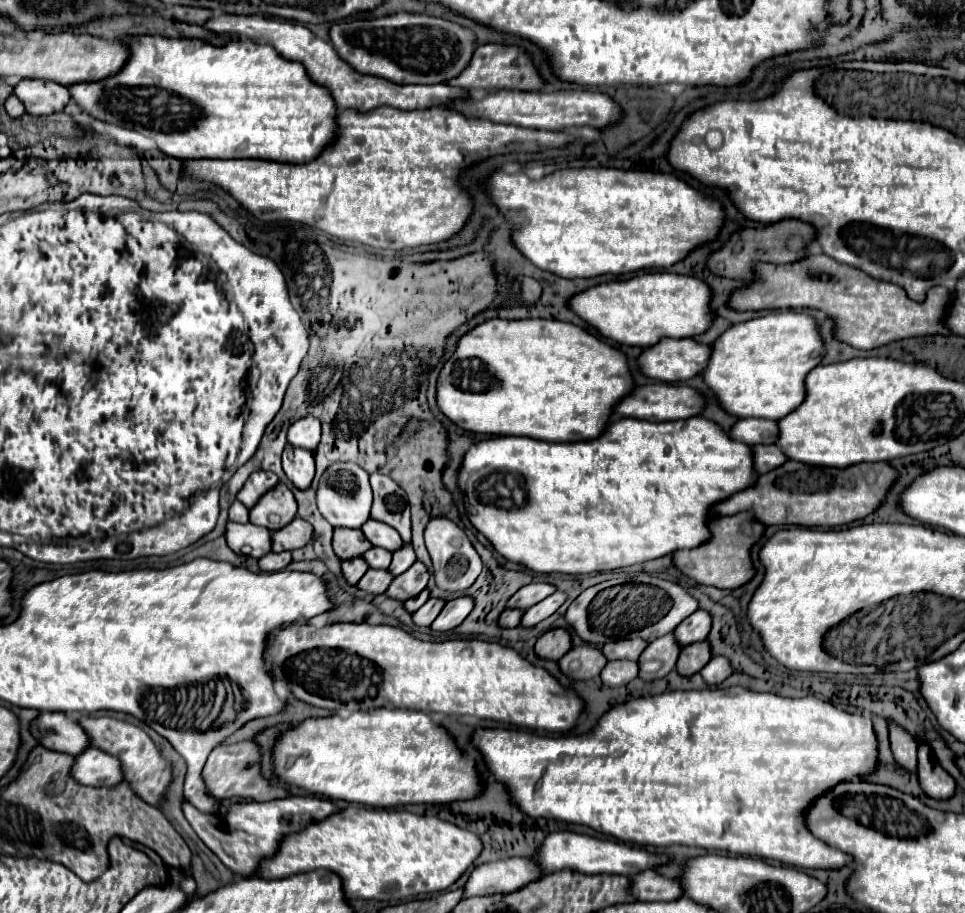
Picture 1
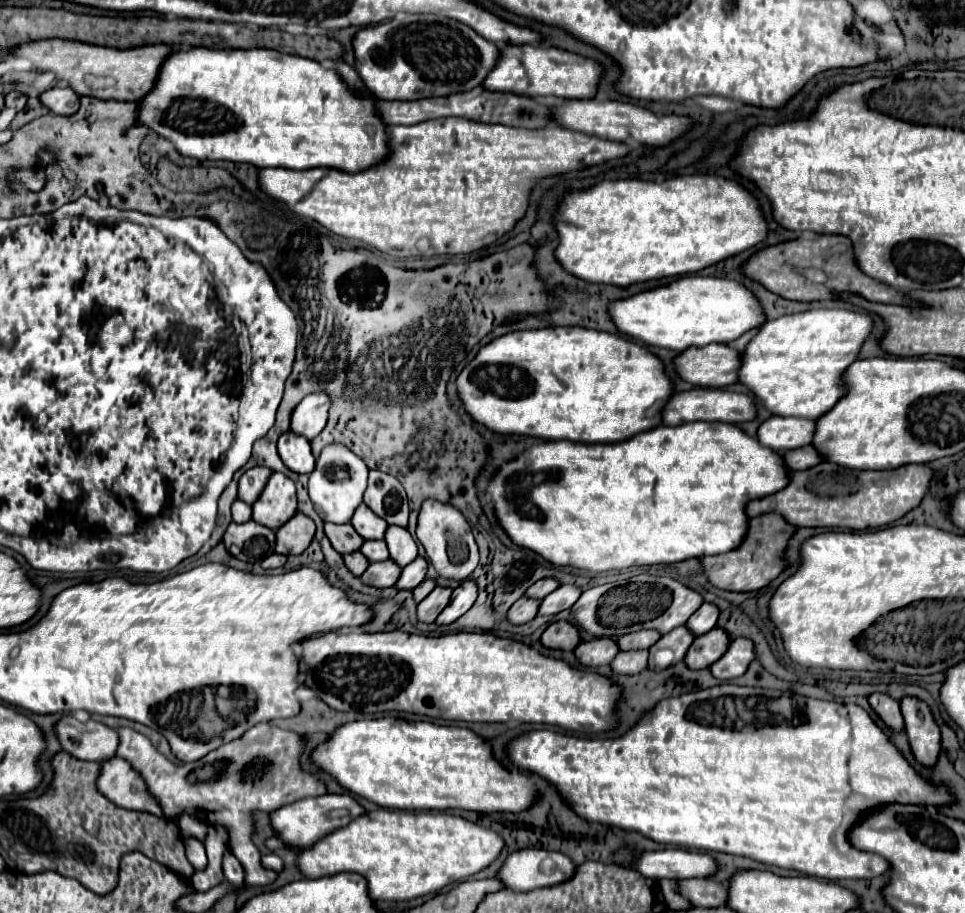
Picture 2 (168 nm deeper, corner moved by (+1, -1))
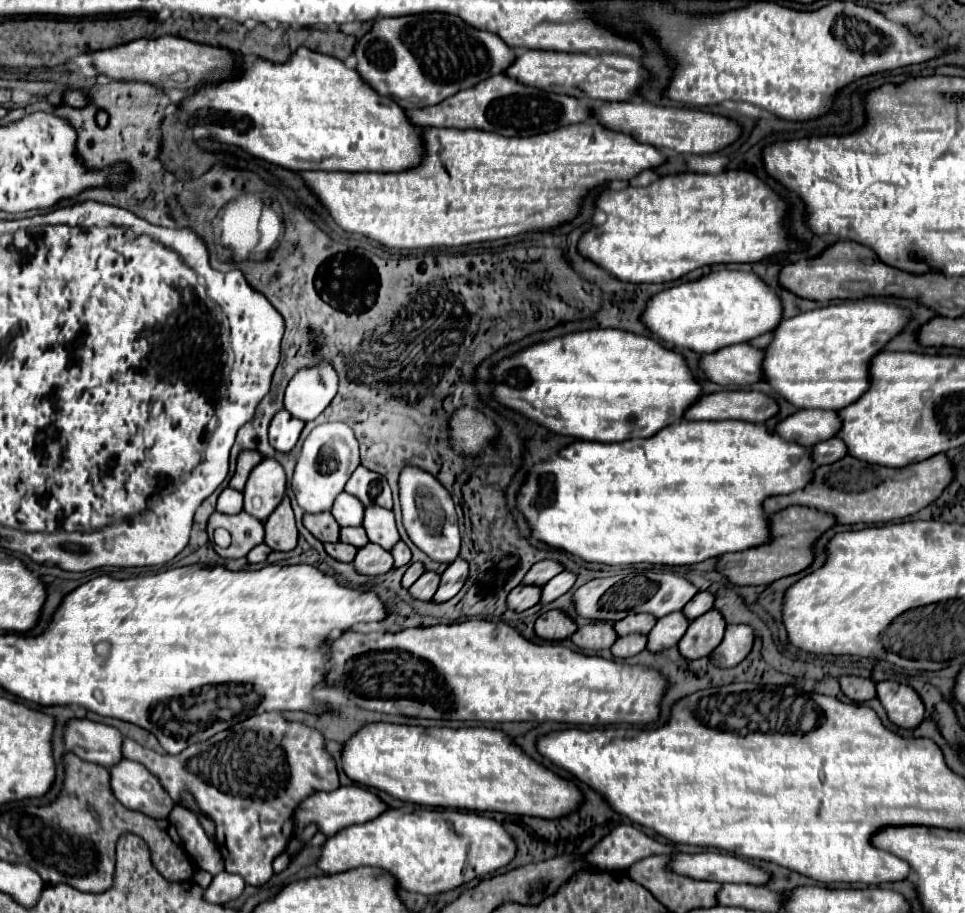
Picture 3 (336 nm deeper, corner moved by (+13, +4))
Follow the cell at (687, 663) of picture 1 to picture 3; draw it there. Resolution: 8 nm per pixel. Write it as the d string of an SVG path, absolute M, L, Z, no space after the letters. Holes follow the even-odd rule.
M711 609L689 623L687 633L679 641L679 651L687 659L707 657L721 643L723 633L725 633L725 619L721 617L719 611Z

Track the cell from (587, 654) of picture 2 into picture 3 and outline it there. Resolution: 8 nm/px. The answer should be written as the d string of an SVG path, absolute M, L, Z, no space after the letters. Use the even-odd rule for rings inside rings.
M589 623L577 629L571 635L571 641L585 651L603 651L617 641L617 635L609 623Z

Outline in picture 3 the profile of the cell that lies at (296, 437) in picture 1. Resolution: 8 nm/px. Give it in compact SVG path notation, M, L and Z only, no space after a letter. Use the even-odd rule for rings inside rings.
M329 363L299 371L285 391L285 409L301 421L313 421L335 397L337 375Z

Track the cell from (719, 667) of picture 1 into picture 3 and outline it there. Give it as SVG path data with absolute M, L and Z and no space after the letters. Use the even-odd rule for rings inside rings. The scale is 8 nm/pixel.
M727 625L721 645L709 655L709 661L717 667L739 665L753 647L753 629L749 625Z

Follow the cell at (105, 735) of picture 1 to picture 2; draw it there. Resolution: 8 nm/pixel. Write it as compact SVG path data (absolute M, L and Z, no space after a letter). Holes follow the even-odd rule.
M269 722L255 724L241 738L237 738L229 744L223 744L217 750L211 750L207 756L203 756L203 760L195 760L195 762L187 762L187 764L173 764L161 752L157 752L157 748L151 744L151 740L147 736L143 736L131 728L119 728L117 732L119 732L119 740L121 740L119 748L117 748L117 756L127 760L145 778L149 792L159 800L167 818L175 818L177 814L193 814L193 816L205 820L209 816L209 824L223 826L229 832L229 850L235 852L237 860L243 864L247 886L267 886L277 878L277 872L261 866L261 852L251 840L251 836L255 834L253 812L255 810L275 812L281 806L293 804L307 796L327 794L327 786L315 774L305 772L299 764L301 752L307 742L305 736L277 728Z

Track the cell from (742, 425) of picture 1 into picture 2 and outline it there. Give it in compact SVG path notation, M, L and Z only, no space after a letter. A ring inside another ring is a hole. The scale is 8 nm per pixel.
M773 416L761 424L757 438L761 444L777 452L787 452L791 448L811 444L813 432L815 432L815 420Z

